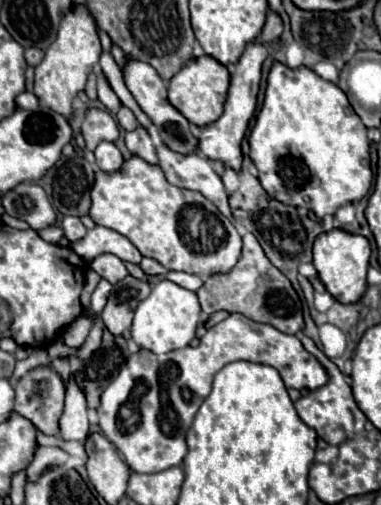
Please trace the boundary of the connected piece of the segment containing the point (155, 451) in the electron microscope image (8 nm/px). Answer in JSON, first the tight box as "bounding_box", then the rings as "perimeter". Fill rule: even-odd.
{"bounding_box":[97,314,329,474],"perimeter":[[[231,314],[227,320],[211,326],[197,348],[181,348],[167,354],[135,352],[101,396],[97,412],[103,436],[123,454],[133,472],[147,474],[179,466],[187,454],[187,430],[211,392],[213,376],[235,360],[277,368],[287,388],[315,390],[329,380],[325,368],[305,352],[299,338],[283,334],[269,324],[257,324],[243,314]]]}

